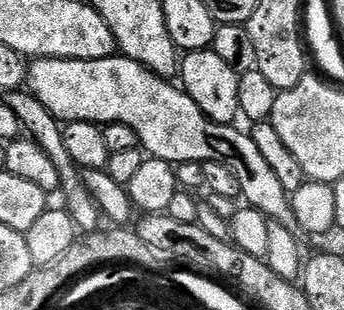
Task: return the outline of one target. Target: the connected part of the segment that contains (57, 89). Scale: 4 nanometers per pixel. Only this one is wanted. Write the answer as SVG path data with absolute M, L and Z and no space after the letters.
M113 54L101 60L37 60L33 59L26 68L26 88L34 98L54 116L56 120L73 124L121 124L129 127L136 135L139 147L153 160L165 160L167 164L217 164L226 166L230 174L234 174L234 182L238 182L238 190L243 203L250 208L256 208L263 216L271 218L277 224L287 225L292 220L292 206L289 193L282 190L278 178L266 160L254 146L251 135L247 131L239 132L239 127L231 124L215 124L208 120L187 92L181 90L175 83L150 74L141 64L135 64L124 56Z

